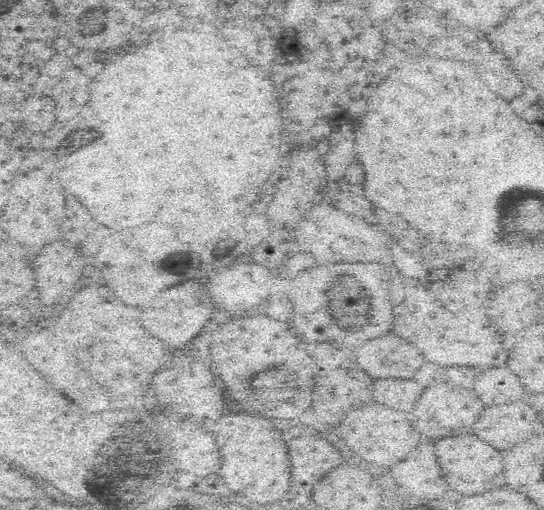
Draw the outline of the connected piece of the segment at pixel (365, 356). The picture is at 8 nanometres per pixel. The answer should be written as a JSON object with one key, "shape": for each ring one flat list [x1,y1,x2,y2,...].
{"shape":[[392,333,357,345,353,348,353,361,371,380,409,380,426,360,415,347]]}

